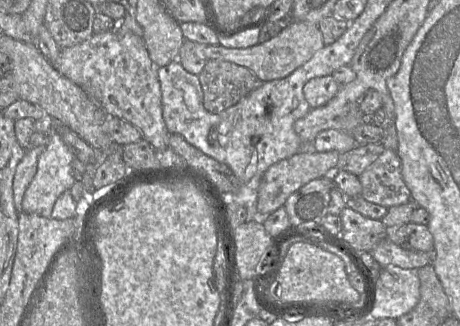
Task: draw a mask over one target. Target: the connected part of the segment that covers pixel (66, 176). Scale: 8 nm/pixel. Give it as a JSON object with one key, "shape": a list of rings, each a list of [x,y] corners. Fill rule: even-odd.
{"shape":[[[52,119],[47,120],[50,120],[54,127],[47,132],[47,144],[39,156],[36,175],[25,192],[23,210],[27,213],[51,217],[56,200],[63,192],[70,190],[75,180],[72,174],[73,154],[56,131],[55,122]]]}

